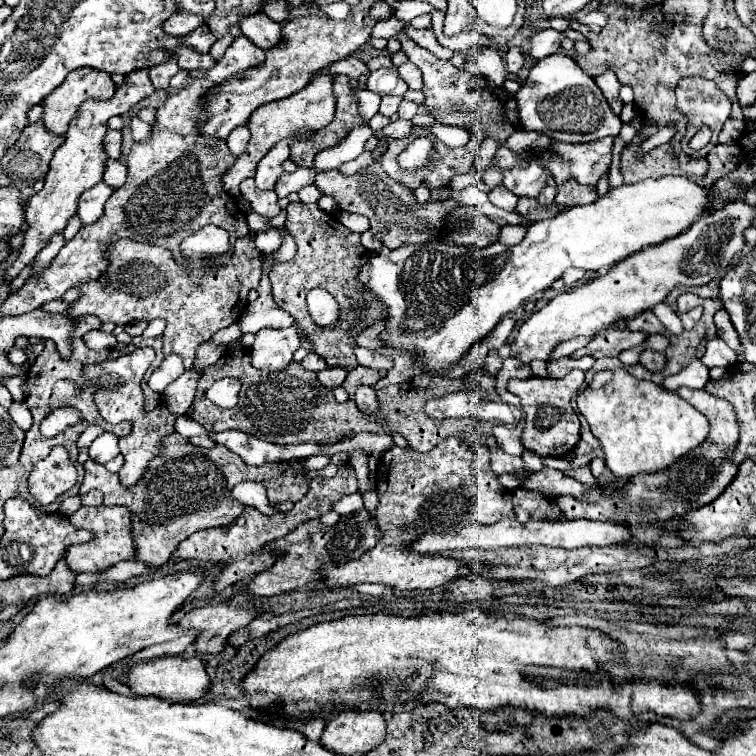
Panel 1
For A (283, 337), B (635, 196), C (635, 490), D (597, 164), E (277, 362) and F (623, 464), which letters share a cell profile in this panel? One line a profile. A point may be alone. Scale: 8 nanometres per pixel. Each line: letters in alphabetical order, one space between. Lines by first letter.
A E
B
C
D
F

